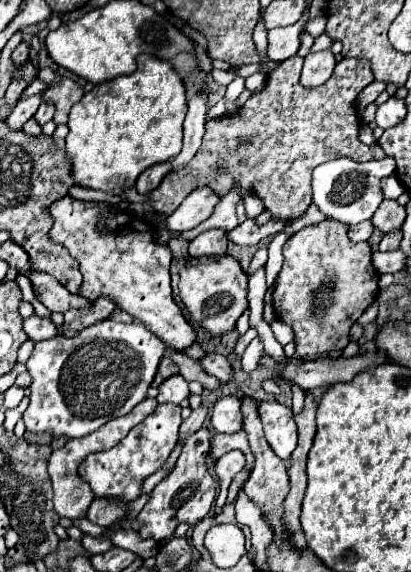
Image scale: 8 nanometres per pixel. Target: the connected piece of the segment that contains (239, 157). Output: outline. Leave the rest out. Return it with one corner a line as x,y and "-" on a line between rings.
291,57
283,61
273,73
269,73
267,85
261,93
255,93
247,99
247,103
233,115
223,115
207,121
203,145
195,153
195,157
181,169
173,169
161,185
147,195
147,203
159,215
171,215
181,201
199,187
211,187
219,197
227,195
235,183
239,185
241,199
249,193
255,193
263,199
265,209
273,215
273,219
293,221
301,217
311,205
311,173
319,163
349,157
353,161
371,161
385,157
381,147
363,145
359,141
359,117
355,109
357,95
373,81
371,65
367,59
343,59
335,65
331,79
321,85
307,89
299,83
299,57

